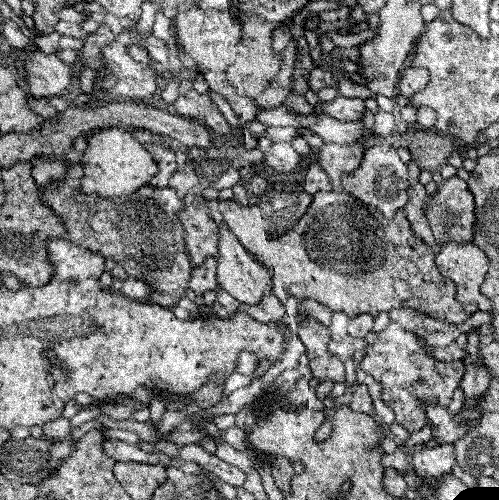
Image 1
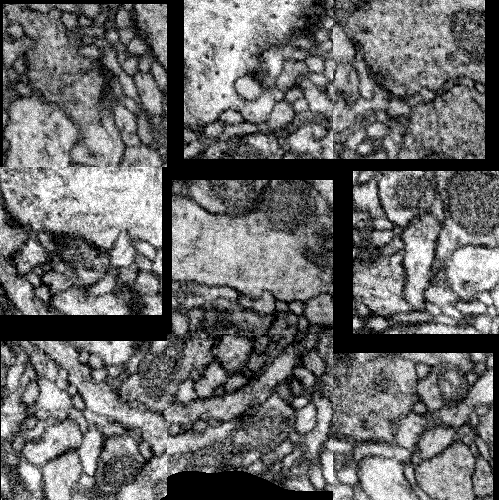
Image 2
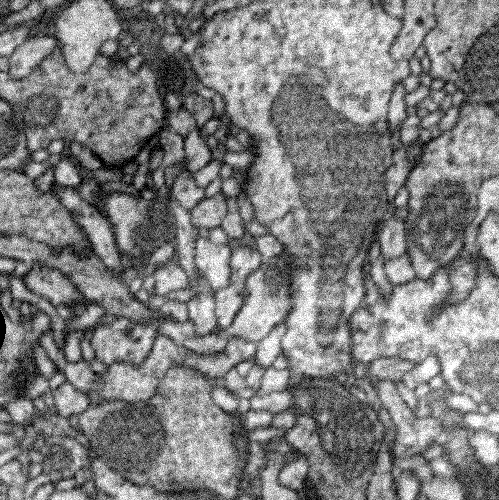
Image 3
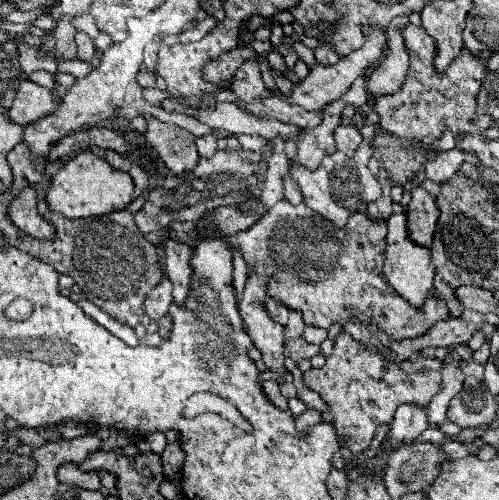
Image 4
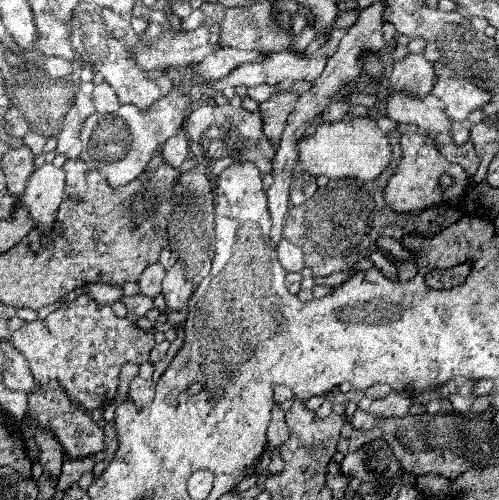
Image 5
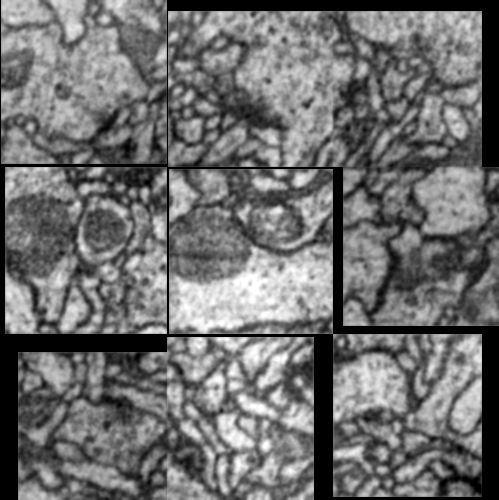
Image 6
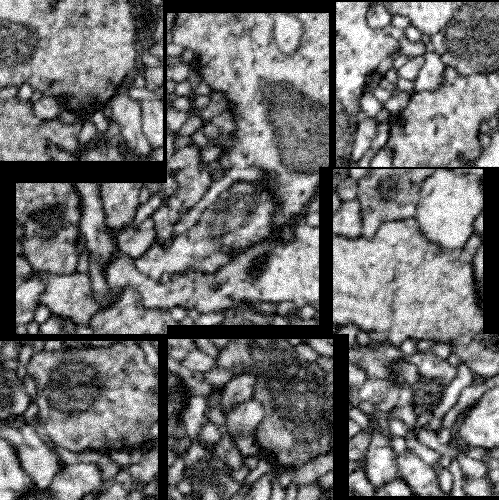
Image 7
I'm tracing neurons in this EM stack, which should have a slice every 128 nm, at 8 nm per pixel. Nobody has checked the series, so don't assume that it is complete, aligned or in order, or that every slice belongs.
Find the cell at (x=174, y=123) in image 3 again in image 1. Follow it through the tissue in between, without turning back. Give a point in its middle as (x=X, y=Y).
(x=384, y=122)

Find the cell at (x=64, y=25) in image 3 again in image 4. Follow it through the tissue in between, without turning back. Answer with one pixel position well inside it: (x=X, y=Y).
(x=442, y=19)

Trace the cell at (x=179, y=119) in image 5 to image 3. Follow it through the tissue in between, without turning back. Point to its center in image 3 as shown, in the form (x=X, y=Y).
(x=212, y=260)

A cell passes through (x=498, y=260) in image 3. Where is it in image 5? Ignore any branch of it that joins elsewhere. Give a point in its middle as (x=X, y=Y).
(x=347, y=149)

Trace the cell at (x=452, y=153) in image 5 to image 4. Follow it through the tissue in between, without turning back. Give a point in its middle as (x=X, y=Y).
(x=107, y=258)

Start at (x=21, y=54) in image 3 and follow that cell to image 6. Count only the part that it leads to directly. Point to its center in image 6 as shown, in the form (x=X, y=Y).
(x=23, y=7)

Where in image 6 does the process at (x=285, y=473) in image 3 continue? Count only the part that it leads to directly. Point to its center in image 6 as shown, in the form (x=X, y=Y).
(x=210, y=396)

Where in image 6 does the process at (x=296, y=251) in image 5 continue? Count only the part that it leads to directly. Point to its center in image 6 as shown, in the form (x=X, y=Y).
(x=353, y=319)

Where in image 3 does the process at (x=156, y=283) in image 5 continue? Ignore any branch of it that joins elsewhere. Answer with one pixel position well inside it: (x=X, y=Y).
(x=274, y=381)

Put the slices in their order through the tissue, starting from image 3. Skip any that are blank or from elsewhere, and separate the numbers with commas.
3, 7, 2, 6, 1, 4, 5

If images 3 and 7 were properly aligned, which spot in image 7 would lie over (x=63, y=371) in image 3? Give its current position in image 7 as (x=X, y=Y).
(x=35, y=327)

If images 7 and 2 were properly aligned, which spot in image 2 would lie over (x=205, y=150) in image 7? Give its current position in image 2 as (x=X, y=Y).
(x=308, y=98)

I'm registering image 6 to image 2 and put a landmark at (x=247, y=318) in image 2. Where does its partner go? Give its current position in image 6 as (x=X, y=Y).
(x=216, y=363)

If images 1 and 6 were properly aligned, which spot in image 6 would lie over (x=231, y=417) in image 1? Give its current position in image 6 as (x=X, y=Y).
(x=299, y=460)

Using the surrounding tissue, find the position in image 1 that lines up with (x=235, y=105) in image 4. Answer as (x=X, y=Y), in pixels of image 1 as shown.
(x=269, y=102)

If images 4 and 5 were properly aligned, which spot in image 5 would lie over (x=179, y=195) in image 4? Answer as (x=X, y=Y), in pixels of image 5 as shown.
(x=275, y=156)

